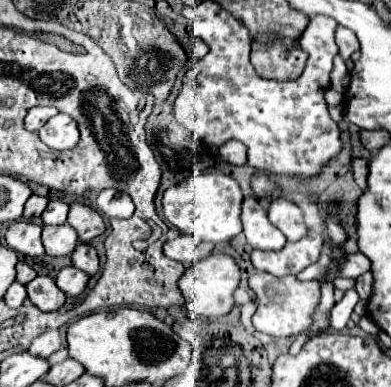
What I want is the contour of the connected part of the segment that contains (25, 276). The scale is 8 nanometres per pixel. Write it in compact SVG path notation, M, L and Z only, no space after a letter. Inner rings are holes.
M17 263L17 281L27 285L29 281L33 281L37 277L35 269L31 269L27 263Z

